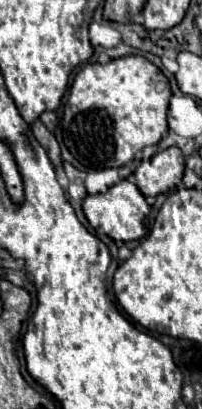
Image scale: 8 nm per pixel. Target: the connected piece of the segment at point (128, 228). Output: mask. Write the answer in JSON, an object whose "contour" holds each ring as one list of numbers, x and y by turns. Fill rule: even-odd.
{"contour":[[129,179,119,181,117,185,109,187,109,191,105,191,105,193,87,195,83,199,83,211,85,211,85,217,95,231,103,231,107,237,111,237,117,243,143,239,149,231,149,219,147,219,149,205,147,205,145,197,141,195,141,191,137,189,137,185,131,183]]}

